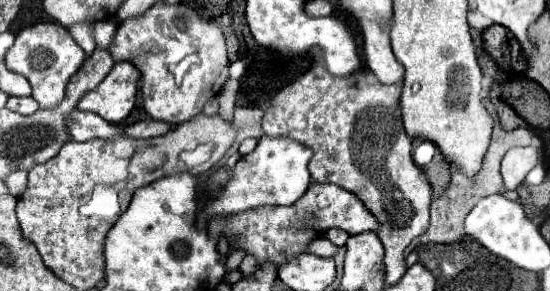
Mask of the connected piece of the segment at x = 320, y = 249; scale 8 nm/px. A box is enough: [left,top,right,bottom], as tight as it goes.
[309,238,339,258]

